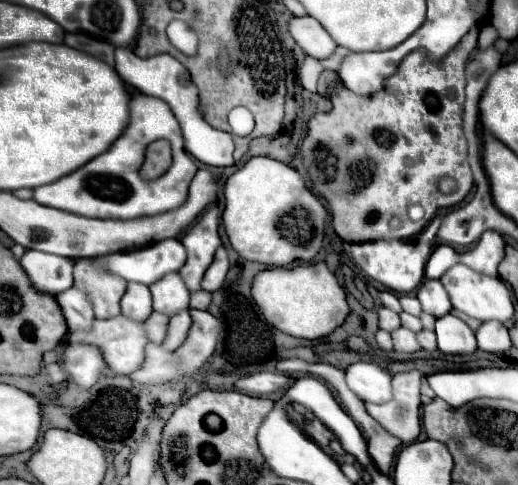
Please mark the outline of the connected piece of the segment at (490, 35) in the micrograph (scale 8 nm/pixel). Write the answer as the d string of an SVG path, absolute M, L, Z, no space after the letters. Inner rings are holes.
M485 24L479 32L479 48L489 48L497 40L497 30L491 24Z

